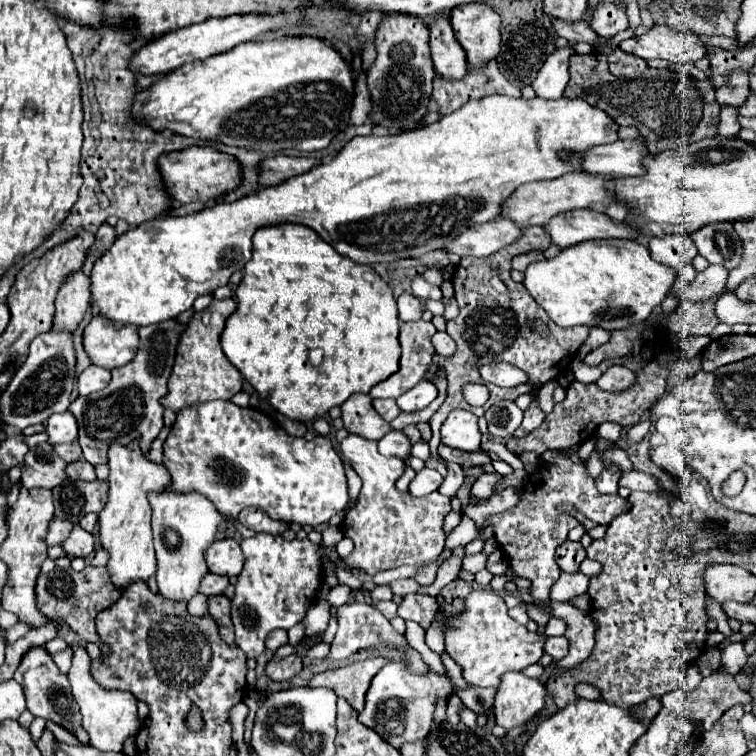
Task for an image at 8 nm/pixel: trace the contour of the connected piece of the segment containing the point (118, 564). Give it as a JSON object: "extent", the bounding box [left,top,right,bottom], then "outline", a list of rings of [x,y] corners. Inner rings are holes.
{"extent":[99,441,169,589],"outline":[[[131,441],[125,447],[111,445],[109,447],[109,501],[105,509],[99,513],[99,535],[101,545],[109,551],[111,559],[107,563],[107,569],[111,573],[111,579],[117,587],[125,589],[133,581],[147,581],[155,573],[155,553],[153,553],[153,535],[151,535],[151,509],[149,509],[149,493],[165,491],[169,487],[169,471],[163,463],[153,463],[147,453],[141,453],[141,441]]]}

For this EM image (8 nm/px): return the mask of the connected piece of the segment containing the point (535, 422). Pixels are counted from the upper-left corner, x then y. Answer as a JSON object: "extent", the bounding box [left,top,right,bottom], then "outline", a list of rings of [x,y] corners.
{"extent":[513,403,545,435],"outline":[[[533,403],[529,409],[525,409],[525,417],[523,423],[519,425],[519,429],[513,435],[529,435],[533,429],[537,429],[541,425],[541,421],[545,419],[543,411],[537,407],[537,403]]]}

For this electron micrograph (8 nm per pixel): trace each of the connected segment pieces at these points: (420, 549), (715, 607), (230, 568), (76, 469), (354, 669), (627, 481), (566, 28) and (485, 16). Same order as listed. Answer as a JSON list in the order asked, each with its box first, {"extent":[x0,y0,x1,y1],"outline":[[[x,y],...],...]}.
[{"extent":[341,433,451,575],"outline":[[[355,433],[341,441],[341,455],[351,461],[357,475],[363,479],[359,499],[341,523],[343,535],[355,543],[355,551],[345,561],[353,567],[365,569],[369,575],[375,575],[377,571],[401,565],[423,565],[425,561],[439,557],[445,547],[441,525],[443,517],[451,511],[451,499],[439,491],[430,493],[428,497],[401,495],[395,489],[395,481],[405,471],[405,461],[399,457],[383,457],[377,451],[377,443],[355,437]]]},{"extent":[705,599,733,637],"outline":[[[707,599],[705,609],[707,609],[707,615],[717,623],[717,629],[719,629],[725,637],[729,637],[733,631],[727,627],[727,615],[725,615],[725,611],[721,609],[721,605],[719,605],[717,601],[713,601],[713,599]]]},{"extent":[205,539,243,577],"outline":[[[235,539],[215,541],[209,551],[205,551],[205,561],[211,573],[233,577],[243,569],[243,553]]]},{"extent":[65,459,95,481],"outline":[[[83,459],[83,461],[73,461],[73,463],[69,463],[67,469],[65,469],[65,473],[67,473],[67,477],[73,479],[73,481],[75,481],[75,479],[95,481],[95,469],[93,469],[93,465],[87,463],[85,459]]]},{"extent":[309,657,387,711],"outline":[[[369,657],[347,667],[327,669],[323,673],[317,673],[309,681],[309,687],[331,687],[339,697],[345,697],[357,711],[361,711],[365,705],[369,681],[373,681],[377,671],[387,663],[387,657]]]},{"extent":[619,471,657,491],"outline":[[[629,471],[623,473],[623,477],[619,479],[619,487],[627,487],[629,491],[655,491],[657,489],[657,479],[639,471]]]},{"extent":[553,19,599,45],"outline":[[[553,19],[553,25],[555,25],[555,31],[569,39],[571,43],[579,43],[579,41],[585,41],[589,45],[595,45],[595,41],[599,39],[597,33],[593,33],[591,25],[587,21],[575,21],[575,23],[565,23],[565,21],[559,21],[559,19]]]},{"extent":[451,3,501,69],"outline":[[[469,3],[451,11],[455,39],[467,55],[467,67],[475,69],[493,61],[499,53],[501,17],[485,3]]]}]

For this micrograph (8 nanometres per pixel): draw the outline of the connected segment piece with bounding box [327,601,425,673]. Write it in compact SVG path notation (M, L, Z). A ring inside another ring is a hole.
M349 601L349 603L345 603L345 605L341 605L341 607L337 609L337 621L339 621L339 629L337 629L337 635L335 635L333 643L331 643L331 653L327 655L329 661L331 661L331 659L345 659L345 657L353 655L357 649L363 649L363 647L375 647L375 645L377 645L377 639L381 639L381 641L387 641L387 643L399 647L399 649L405 649L405 651L407 651L407 661L411 663L411 669L413 669L415 673L423 673L423 671L425 671L425 663L423 663L421 655L419 655L417 651L413 651L413 649L407 647L405 637L399 635L399 633L391 627L389 619L383 617L383 613L381 613L377 607L373 607L373 605L369 605L369 603Z

